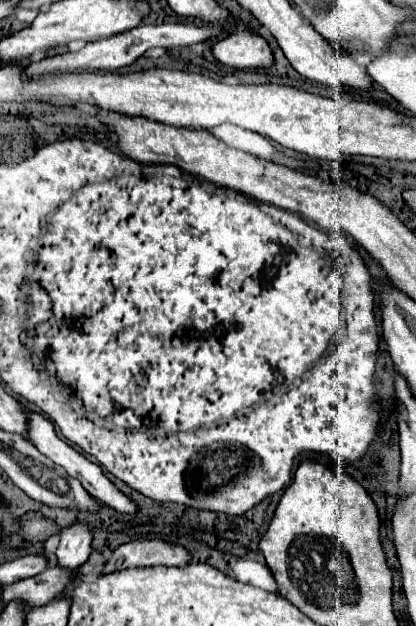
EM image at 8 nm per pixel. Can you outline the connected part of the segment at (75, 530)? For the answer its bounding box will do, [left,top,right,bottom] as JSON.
[58,521,92,571]

